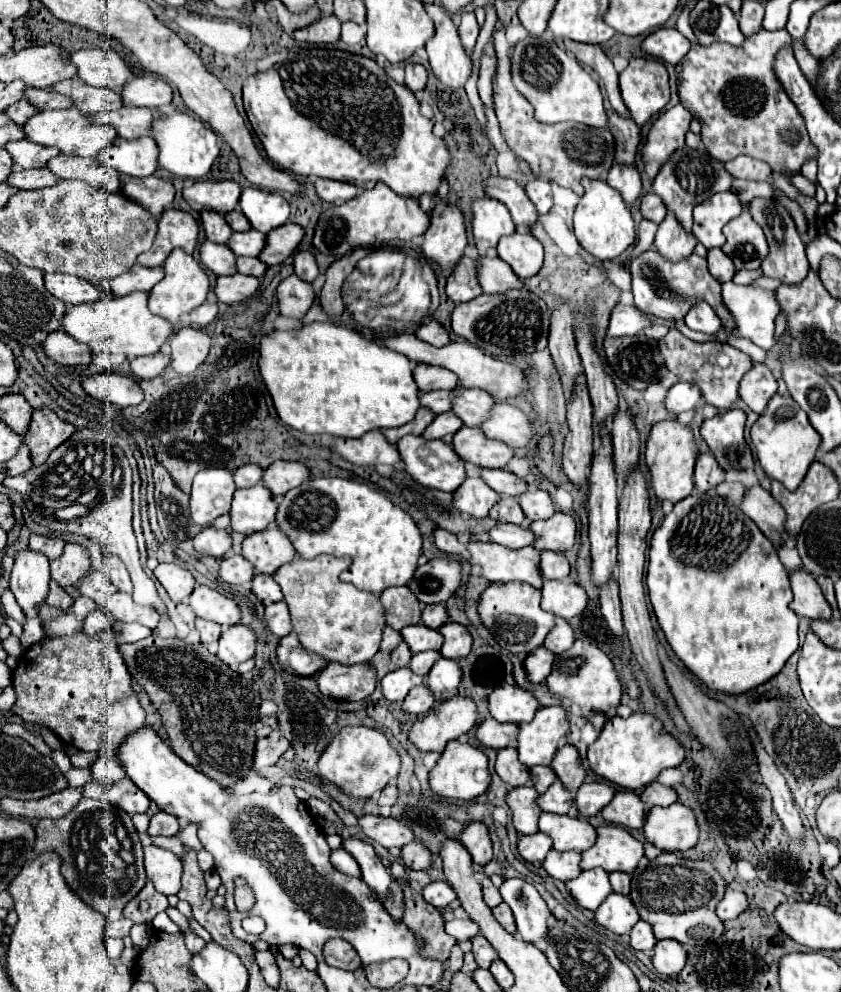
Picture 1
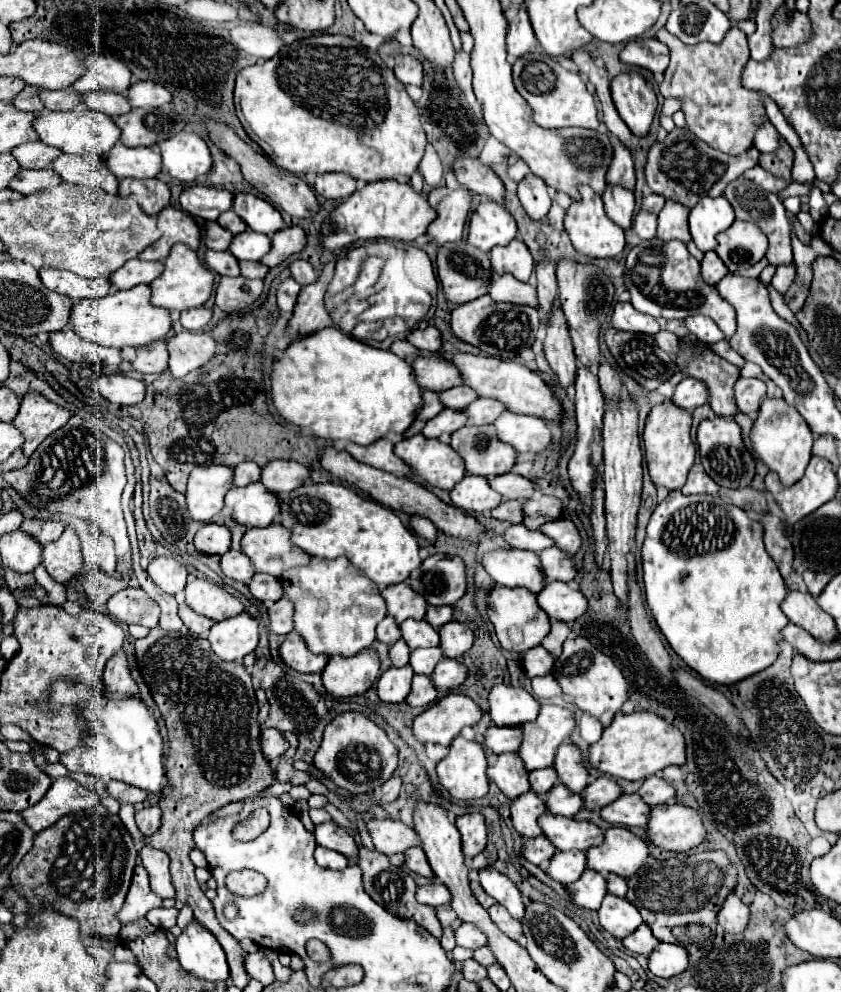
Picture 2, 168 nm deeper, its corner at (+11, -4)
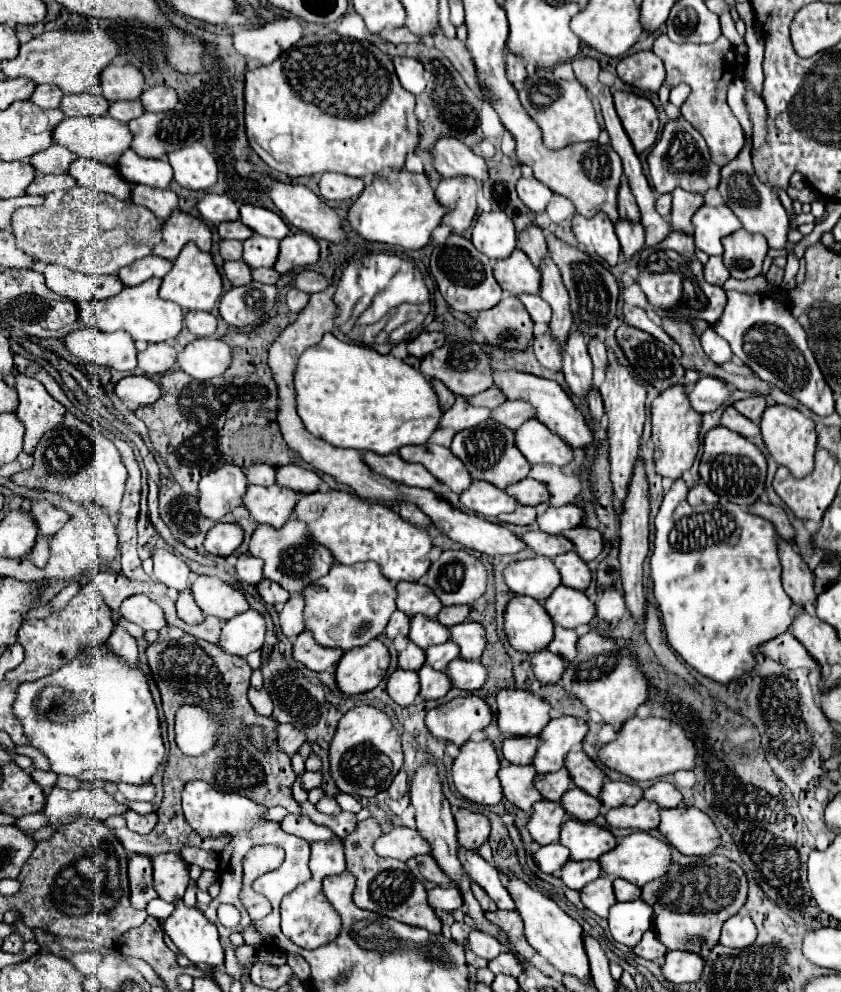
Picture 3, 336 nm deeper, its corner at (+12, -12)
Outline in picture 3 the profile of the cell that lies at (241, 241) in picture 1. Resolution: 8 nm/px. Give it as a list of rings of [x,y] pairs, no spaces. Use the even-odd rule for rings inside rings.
[[[254,234],[252,238],[248,238],[244,242],[244,256],[242,258],[252,268],[274,266],[278,260],[278,252],[280,252],[280,240]]]

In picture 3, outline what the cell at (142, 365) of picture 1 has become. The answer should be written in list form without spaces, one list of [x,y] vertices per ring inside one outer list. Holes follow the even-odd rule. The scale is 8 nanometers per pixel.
[[[168,342],[148,344],[148,348],[138,354],[138,366],[144,370],[146,376],[164,374],[176,364],[176,356],[176,348]]]

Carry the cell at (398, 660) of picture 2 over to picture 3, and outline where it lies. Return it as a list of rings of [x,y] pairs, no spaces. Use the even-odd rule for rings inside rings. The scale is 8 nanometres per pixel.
[[[408,642],[406,650],[402,650],[398,656],[398,666],[404,670],[420,670],[424,662],[426,662],[426,652],[412,642]]]

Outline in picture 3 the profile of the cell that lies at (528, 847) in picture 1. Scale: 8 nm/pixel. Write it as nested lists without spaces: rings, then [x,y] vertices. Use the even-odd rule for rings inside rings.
[[[546,844],[546,846],[540,846],[538,852],[534,854],[536,864],[546,874],[558,874],[562,870],[562,866],[568,862],[568,858],[570,858],[568,848],[564,848],[562,844]]]

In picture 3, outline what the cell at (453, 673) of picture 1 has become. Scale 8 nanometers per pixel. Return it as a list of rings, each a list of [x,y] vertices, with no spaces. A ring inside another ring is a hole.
[[[456,658],[448,664],[446,672],[448,672],[448,676],[450,676],[450,680],[456,688],[462,688],[462,690],[468,690],[468,692],[482,688],[486,678],[488,678],[488,670],[482,666],[480,660],[472,662],[472,660]]]

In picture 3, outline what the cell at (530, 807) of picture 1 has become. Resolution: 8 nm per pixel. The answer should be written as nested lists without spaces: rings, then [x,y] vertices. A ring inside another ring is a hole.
[[[542,800],[534,808],[534,814],[530,816],[528,830],[538,844],[552,844],[560,840],[560,828],[564,820],[566,820],[566,812],[560,802]]]

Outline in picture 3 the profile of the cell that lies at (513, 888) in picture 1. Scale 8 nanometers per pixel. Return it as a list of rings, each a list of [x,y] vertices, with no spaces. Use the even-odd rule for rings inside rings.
[[[458,848],[458,860],[462,862],[464,872],[470,876],[470,880],[478,882],[488,896],[496,902],[496,906],[500,910],[512,910],[514,908],[514,900],[510,898],[508,890],[504,888],[502,880],[500,880],[500,872],[486,862],[476,850],[468,850],[468,848]]]

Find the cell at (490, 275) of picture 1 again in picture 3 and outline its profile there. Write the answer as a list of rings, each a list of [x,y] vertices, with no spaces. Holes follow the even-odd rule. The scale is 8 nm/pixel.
[[[522,294],[520,300],[522,300],[522,304],[526,306],[528,314],[532,316],[534,324],[544,324],[544,326],[548,326],[550,316],[552,316],[552,310],[550,310],[550,306],[548,306],[538,294],[534,294],[534,296],[532,296],[532,294]]]

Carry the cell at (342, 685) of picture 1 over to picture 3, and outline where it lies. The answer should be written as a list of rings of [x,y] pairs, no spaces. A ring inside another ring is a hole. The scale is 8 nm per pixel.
[[[374,638],[366,646],[348,650],[348,654],[342,656],[336,670],[338,688],[344,694],[368,692],[382,682],[388,666],[390,652],[378,638]]]

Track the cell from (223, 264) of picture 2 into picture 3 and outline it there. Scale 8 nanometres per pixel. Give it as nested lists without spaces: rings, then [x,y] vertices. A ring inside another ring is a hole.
[[[244,260],[224,262],[224,272],[228,280],[232,282],[232,286],[244,286],[252,282],[252,268]]]

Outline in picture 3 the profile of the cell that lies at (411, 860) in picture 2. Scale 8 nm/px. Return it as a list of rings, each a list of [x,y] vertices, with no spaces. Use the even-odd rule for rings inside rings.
[[[424,854],[424,856],[416,856],[418,864],[420,864],[420,872],[426,880],[438,884],[438,886],[452,886],[452,878],[448,878],[448,874],[438,866],[438,862],[430,856],[430,854]]]

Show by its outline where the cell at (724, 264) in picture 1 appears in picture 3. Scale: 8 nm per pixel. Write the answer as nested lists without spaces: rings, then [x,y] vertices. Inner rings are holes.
[[[710,256],[708,264],[704,266],[704,276],[710,284],[716,284],[716,286],[722,286],[730,278],[730,274],[722,262],[722,256]]]

